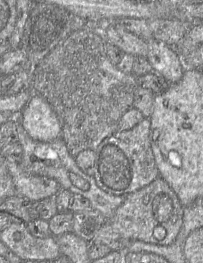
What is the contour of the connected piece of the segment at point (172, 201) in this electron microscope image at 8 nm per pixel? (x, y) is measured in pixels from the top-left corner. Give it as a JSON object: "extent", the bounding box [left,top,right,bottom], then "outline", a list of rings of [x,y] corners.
{"extent":[110,176,184,245],"outline":[[[158,176],[146,187],[127,194],[110,222],[117,231],[131,240],[155,245],[170,245],[175,241],[183,225],[183,211],[184,206],[176,193]]]}

